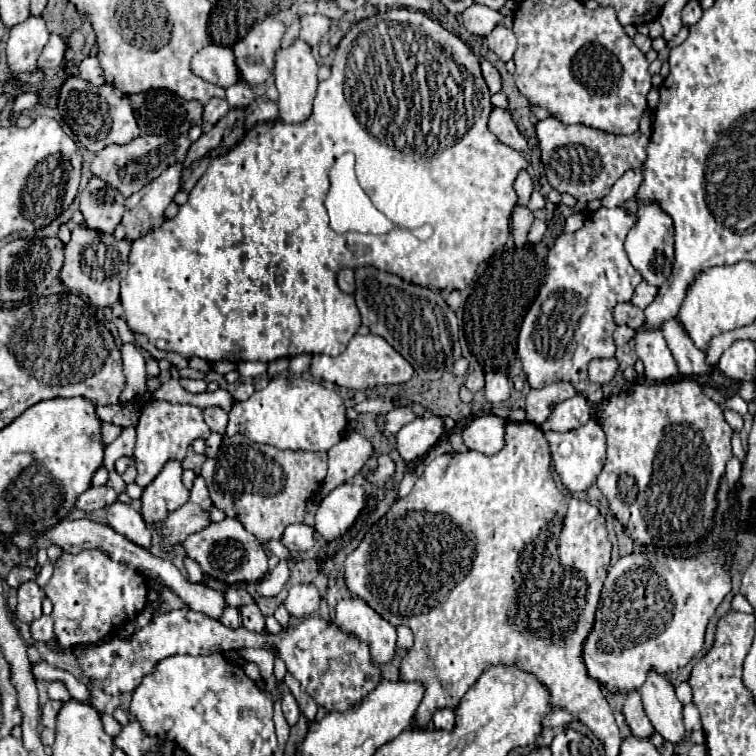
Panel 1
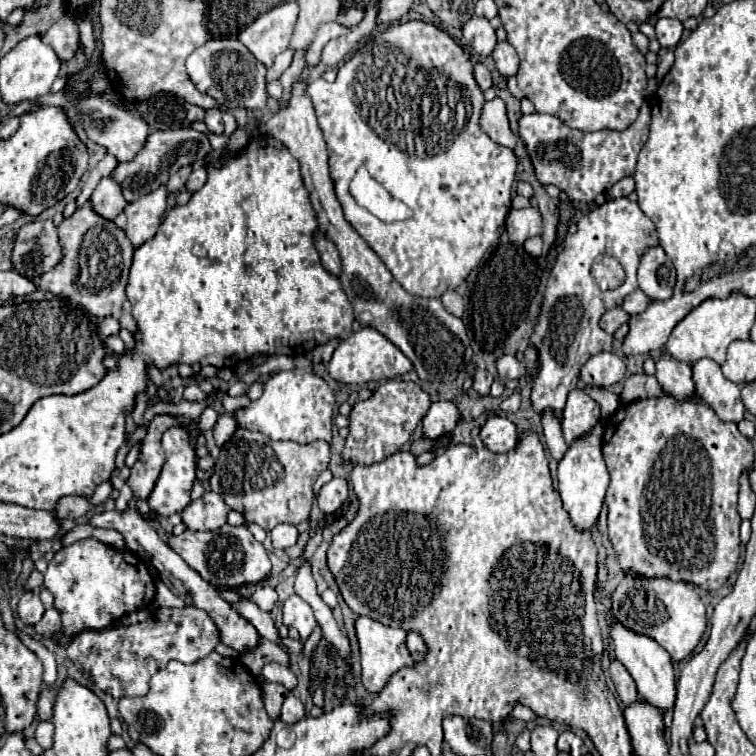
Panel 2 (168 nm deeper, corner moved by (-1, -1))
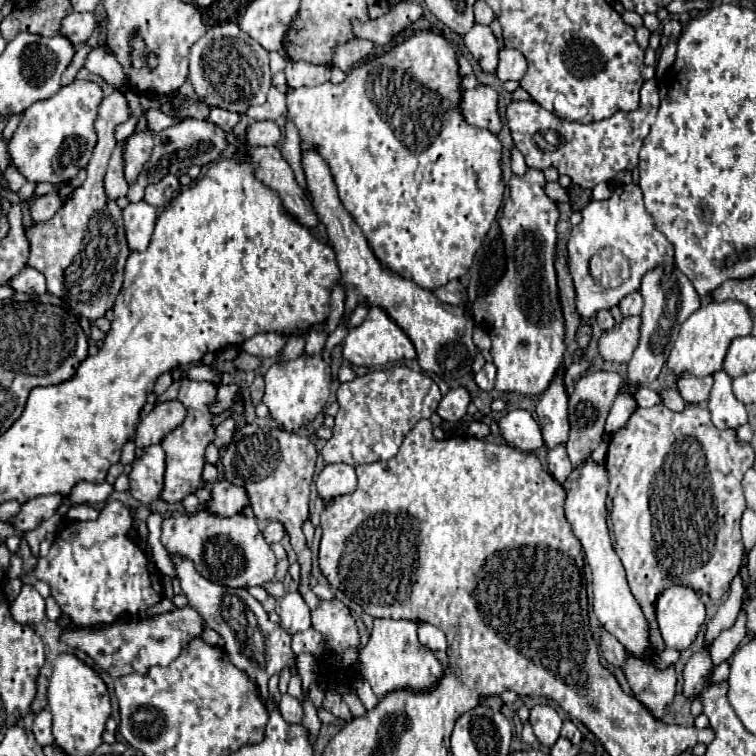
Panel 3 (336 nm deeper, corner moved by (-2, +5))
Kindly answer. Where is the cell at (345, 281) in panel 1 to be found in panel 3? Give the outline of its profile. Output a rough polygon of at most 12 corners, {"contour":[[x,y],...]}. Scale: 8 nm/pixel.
{"contour":[[255,147],[257,181],[277,191],[301,225],[315,227],[317,213],[297,185],[277,147]]}

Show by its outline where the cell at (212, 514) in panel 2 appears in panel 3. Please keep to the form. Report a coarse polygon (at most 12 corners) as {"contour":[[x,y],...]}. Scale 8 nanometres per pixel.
{"contour":[[217,481],[209,509],[233,517],[249,505],[243,487]]}

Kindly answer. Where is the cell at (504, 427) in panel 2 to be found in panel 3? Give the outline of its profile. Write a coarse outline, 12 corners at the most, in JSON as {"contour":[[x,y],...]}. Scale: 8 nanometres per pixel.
{"contour":[[509,411],[499,421],[513,447],[531,453],[543,447],[541,427],[529,411]]}

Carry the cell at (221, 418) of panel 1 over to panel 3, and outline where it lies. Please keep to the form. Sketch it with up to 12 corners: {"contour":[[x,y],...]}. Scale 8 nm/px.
{"contour":[[225,419],[217,425],[215,447],[221,449],[229,443],[235,431],[235,421]]}

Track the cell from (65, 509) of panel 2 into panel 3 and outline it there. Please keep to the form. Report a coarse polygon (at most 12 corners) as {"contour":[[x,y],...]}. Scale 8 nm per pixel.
{"contour":[[61,495],[31,499],[9,519],[21,533],[49,519],[61,505]]}

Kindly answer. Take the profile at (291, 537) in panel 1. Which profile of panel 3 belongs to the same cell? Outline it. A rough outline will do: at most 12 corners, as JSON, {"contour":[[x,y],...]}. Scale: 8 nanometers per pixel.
{"contour":[[279,521],[269,523],[263,537],[269,545],[279,543],[285,529]]}

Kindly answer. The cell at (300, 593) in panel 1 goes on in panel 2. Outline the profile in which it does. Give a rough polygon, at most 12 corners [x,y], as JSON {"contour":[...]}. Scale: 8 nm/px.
{"contour":[[298,595],[284,601],[284,625],[308,639],[318,625],[312,607]]}

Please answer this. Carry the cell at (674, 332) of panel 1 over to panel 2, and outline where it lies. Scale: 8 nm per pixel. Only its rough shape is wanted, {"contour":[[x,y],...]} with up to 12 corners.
{"contour":[[712,359],[692,365],[696,393],[722,421],[744,417],[740,387]]}

